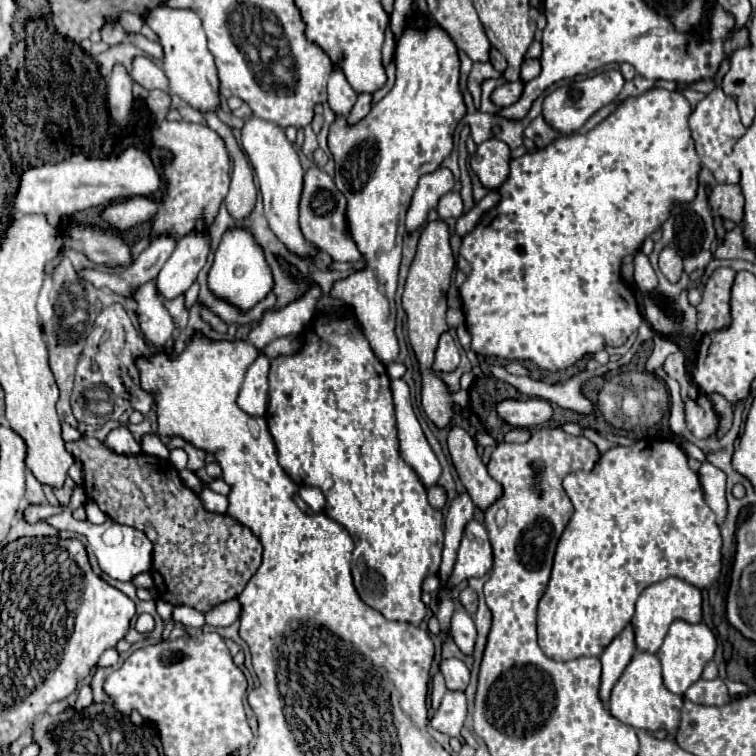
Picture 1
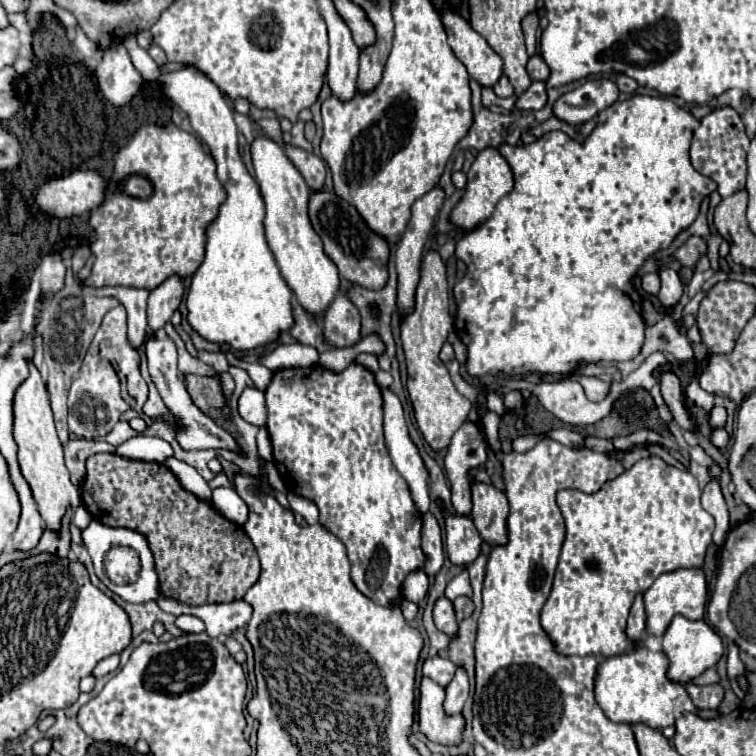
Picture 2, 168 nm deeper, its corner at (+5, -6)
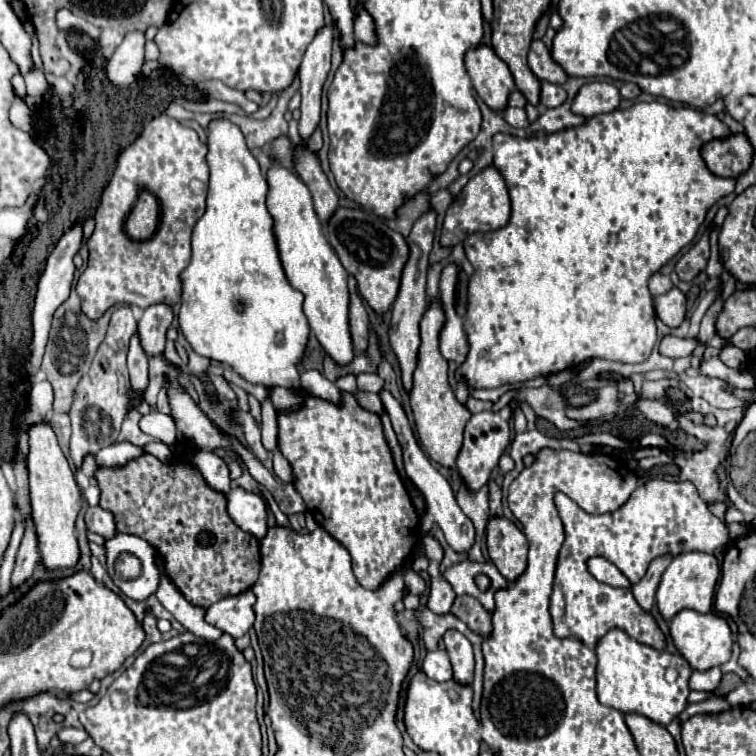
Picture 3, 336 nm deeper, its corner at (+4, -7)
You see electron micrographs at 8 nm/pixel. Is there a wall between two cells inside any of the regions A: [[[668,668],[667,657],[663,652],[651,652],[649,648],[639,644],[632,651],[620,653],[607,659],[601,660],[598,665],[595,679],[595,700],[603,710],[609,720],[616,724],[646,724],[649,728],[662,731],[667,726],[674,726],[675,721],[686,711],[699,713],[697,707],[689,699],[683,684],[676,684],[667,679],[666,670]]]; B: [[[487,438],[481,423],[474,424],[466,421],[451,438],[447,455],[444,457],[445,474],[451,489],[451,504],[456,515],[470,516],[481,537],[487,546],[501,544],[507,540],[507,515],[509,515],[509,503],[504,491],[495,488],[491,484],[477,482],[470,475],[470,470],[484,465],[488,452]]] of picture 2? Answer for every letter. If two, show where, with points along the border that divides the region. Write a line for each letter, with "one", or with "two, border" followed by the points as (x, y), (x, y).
A: one
B: two, border (472, 478), (470, 482), (471, 508), (469, 515)

